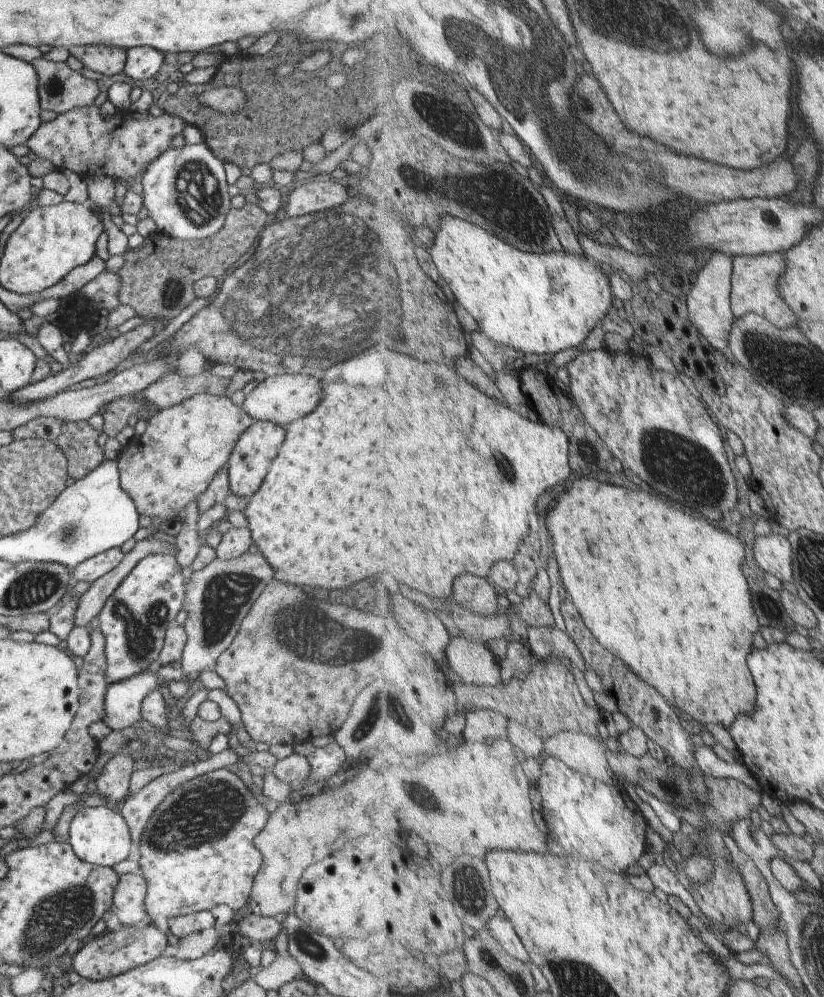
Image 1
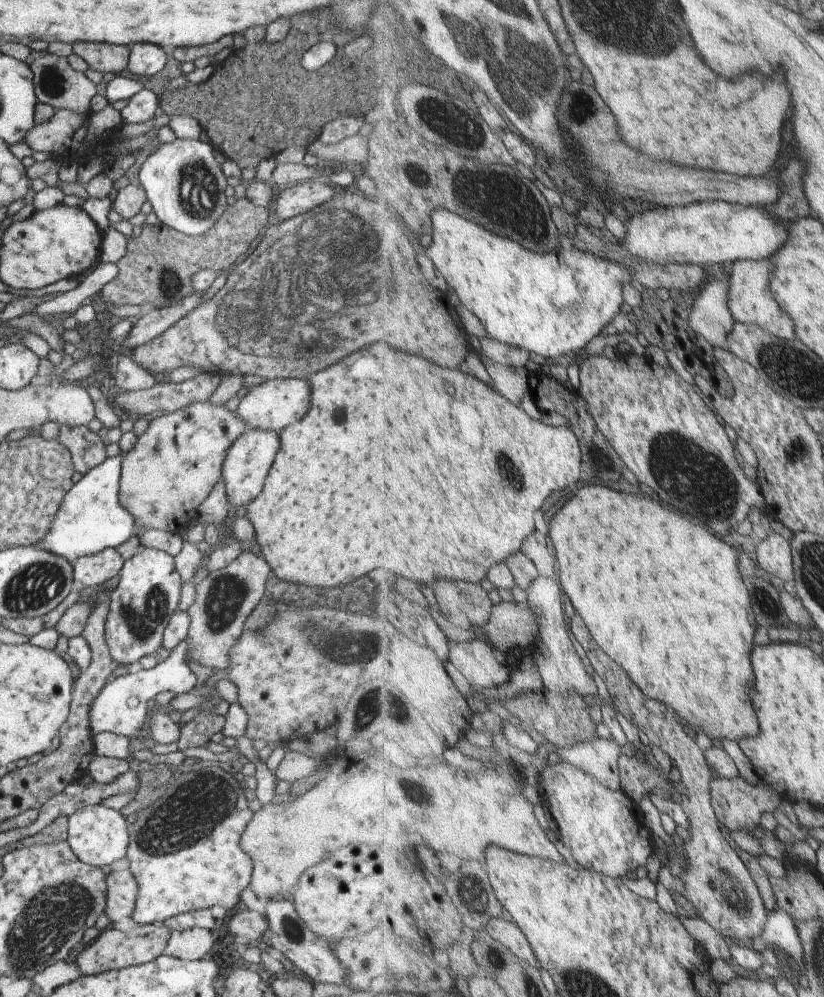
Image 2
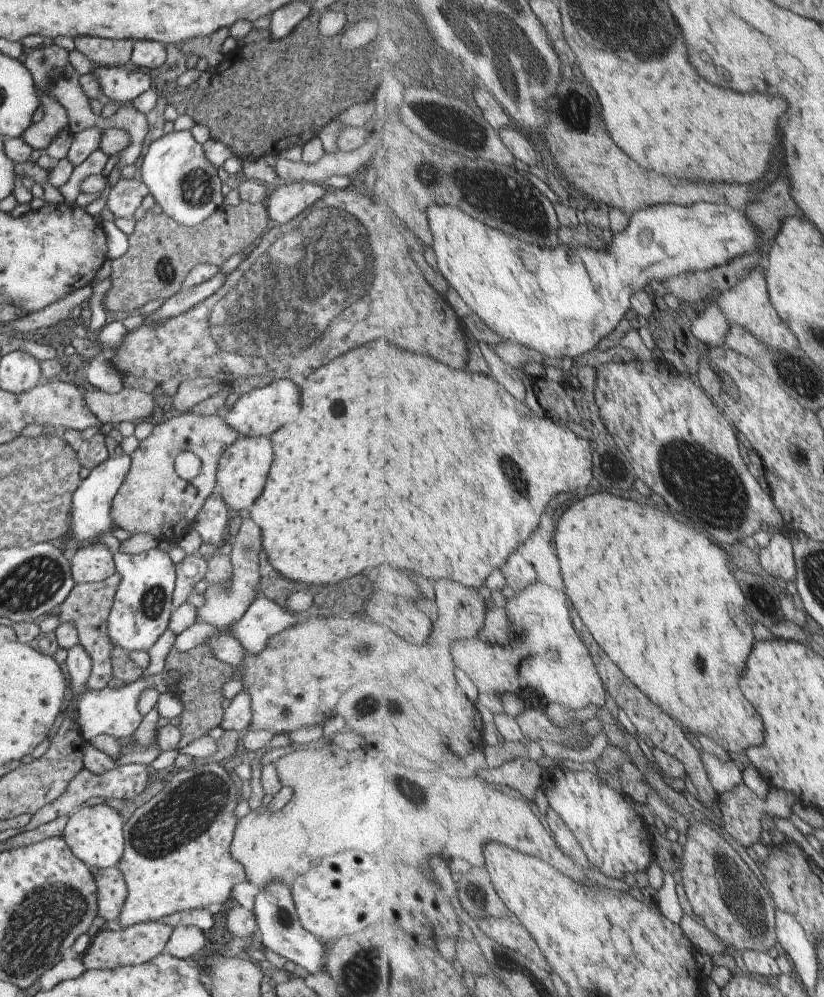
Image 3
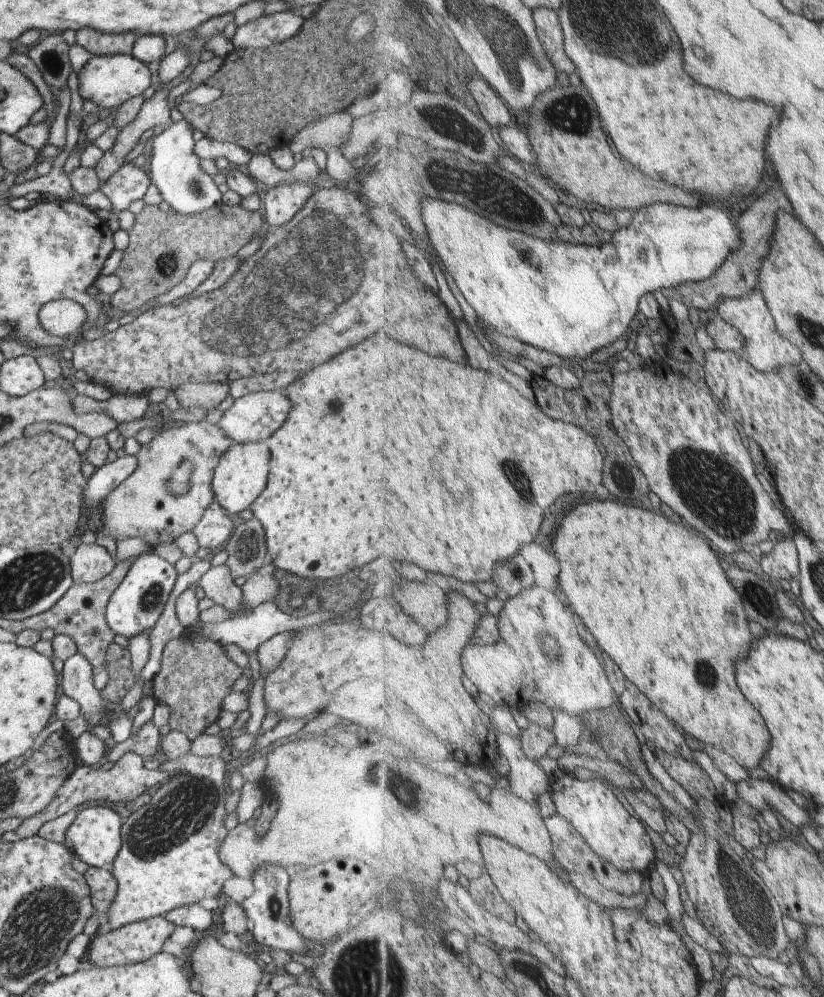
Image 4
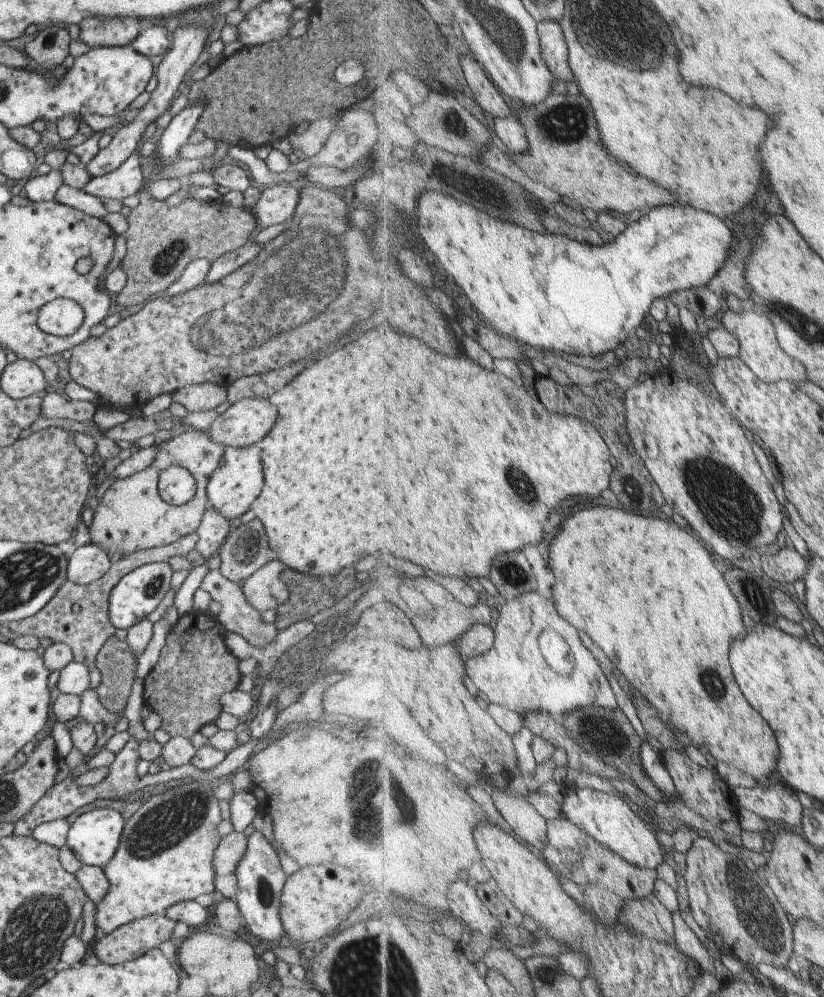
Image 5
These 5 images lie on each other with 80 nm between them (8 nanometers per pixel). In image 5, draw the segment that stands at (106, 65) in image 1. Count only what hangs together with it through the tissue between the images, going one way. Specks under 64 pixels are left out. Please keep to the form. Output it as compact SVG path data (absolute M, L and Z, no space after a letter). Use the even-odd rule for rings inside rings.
M87 18L79 24L79 40L91 47L114 47L129 45L139 32L139 22L135 18Z

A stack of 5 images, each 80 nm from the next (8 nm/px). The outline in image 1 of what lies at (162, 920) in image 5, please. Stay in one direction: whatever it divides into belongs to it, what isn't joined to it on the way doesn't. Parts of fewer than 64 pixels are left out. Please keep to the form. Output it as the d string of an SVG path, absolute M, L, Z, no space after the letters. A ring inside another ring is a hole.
M152 924L143 929L137 926L123 926L115 932L106 930L79 946L78 951L72 956L72 969L81 979L103 980L160 957L167 945L166 942L166 935Z

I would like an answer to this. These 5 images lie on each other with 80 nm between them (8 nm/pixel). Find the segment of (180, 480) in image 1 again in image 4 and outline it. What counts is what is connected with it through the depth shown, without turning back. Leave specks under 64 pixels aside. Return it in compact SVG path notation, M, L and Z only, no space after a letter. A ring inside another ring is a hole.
M204 421L183 422L177 426L165 427L162 433L140 446L135 455L135 470L105 495L101 510L103 534L111 536L114 541L116 538L135 537L153 548L156 544L171 543L181 534L191 532L207 505L214 499L210 487L212 474L219 458L232 443L216 424ZM183 460L193 462L193 478L189 482L188 492L175 497L165 490L163 483Z

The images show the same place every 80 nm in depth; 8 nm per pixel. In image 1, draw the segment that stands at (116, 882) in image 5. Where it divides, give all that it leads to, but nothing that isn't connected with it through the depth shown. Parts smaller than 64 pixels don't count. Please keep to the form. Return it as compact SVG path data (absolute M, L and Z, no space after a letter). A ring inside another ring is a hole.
M215 769L198 775L177 785L169 794L166 794L165 798L157 804L151 816L147 818L147 822L145 822L145 826L143 826L138 843L136 844L137 852L139 852L139 859L137 861L139 873L146 884L146 893L144 896L144 911L146 912L146 916L149 916L149 918L163 916L163 918L170 919L171 917L188 915L197 911L209 911L213 906L220 904L225 904L225 906L228 906L233 911L243 908L243 904L247 902L250 894L254 874L257 872L257 868L260 867L259 852L251 848L252 838L261 830L261 826L264 825L267 817L268 812L261 807L261 804L257 804L251 792L249 792L239 777L225 769Z

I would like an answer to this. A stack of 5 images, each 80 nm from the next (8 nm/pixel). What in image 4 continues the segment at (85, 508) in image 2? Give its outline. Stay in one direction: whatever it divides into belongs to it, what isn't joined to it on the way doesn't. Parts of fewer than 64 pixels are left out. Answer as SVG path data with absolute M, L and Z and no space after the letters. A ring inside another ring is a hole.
M125 455L116 458L115 461L103 463L95 470L82 492L82 505L87 510L96 507L99 502L103 502L105 495L110 493L120 482L123 482L137 466L135 455Z

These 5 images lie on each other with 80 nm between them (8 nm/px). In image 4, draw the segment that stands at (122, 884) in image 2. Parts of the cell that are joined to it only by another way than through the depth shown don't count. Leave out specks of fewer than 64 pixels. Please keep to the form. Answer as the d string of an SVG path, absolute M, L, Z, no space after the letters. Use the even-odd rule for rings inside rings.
M87 867L82 875L87 883L92 908L96 912L105 912L116 891L113 875L108 870L95 867Z

